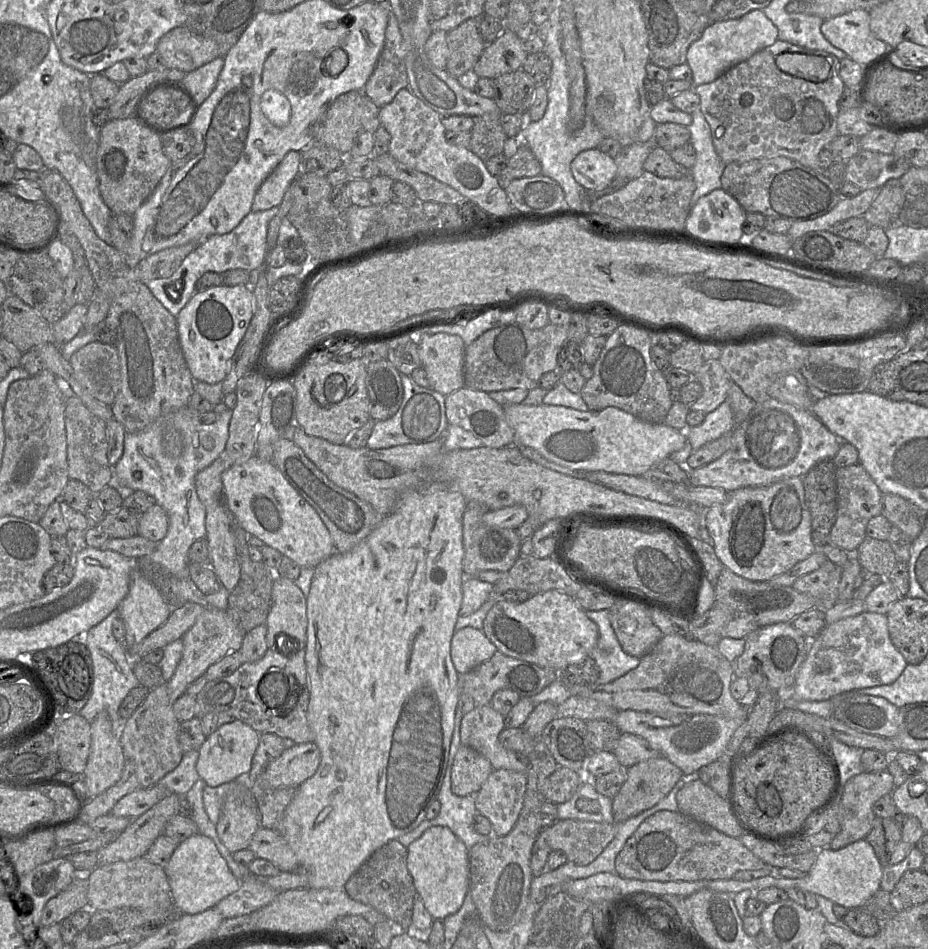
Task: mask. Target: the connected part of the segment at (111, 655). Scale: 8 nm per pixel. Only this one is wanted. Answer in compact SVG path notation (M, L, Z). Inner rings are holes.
M118 610L112 611L100 623L88 630L85 635L85 645L89 649L92 659L93 686L88 702L79 713L91 722L101 711L107 711L119 736L121 723L123 722L119 716L119 707L128 693L133 688L140 686L140 683L134 675L133 663L127 650L113 635L112 625L118 618L120 618Z

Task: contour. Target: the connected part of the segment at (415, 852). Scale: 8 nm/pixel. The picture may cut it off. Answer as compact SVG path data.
M432 826L407 847L407 868L417 894L434 920L456 913L469 891L469 855L465 844L446 826Z

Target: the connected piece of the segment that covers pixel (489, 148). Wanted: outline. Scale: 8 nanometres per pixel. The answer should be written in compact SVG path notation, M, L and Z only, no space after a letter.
M495 113L473 117L469 149L483 161L503 152L508 136L503 131L500 117Z

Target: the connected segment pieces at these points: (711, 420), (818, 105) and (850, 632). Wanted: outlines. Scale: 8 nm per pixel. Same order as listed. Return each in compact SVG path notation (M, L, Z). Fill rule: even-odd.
M726 399L715 410L707 413L700 425L687 427L685 430L687 440L684 447L671 453L669 458L678 464L685 464L693 451L718 439L723 434L731 432L733 428L733 413L730 403Z
M777 40L773 45L753 54L745 61L731 67L716 80L693 86L699 96L700 107L709 124L716 153L729 164L746 162L762 158L786 157L799 162L826 176L826 170L820 166L819 153L827 147L838 134L837 117L839 100L845 85L839 76L840 60L823 50L813 50L789 42ZM783 53L797 53L824 57L830 64L829 77L814 83L782 72L776 65L776 58Z
M863 611L826 625L809 641L809 651L793 685L793 697L822 701L840 693L895 682L908 662L892 642L886 614Z

